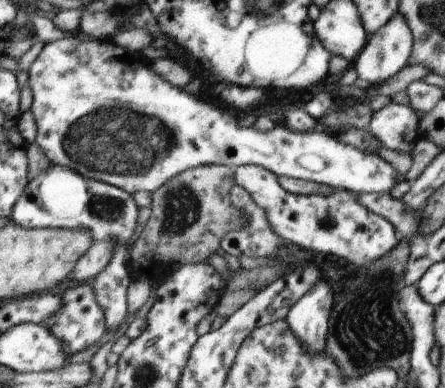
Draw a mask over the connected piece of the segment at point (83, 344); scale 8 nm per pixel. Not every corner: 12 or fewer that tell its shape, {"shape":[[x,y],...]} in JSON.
{"shape":[[91,285],[70,286],[44,323],[71,356],[108,329]]}

